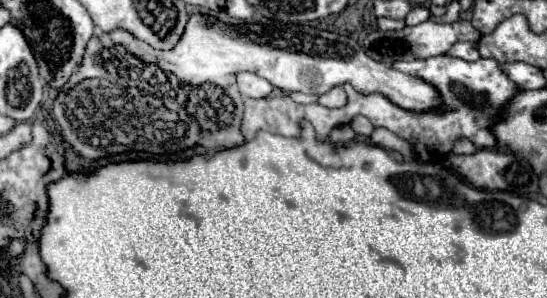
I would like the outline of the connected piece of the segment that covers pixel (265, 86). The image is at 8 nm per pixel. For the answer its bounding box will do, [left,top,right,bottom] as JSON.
[236,72,272,98]

